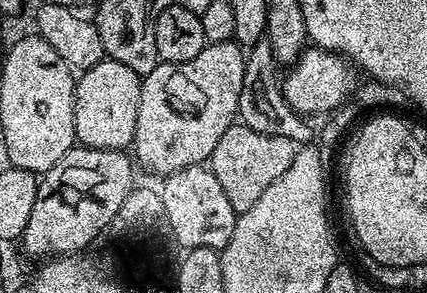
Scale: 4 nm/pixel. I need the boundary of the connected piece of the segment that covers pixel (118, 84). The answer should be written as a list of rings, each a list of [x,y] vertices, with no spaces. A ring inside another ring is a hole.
[[[103,58],[92,69],[81,72],[74,84],[74,137],[81,146],[92,149],[126,151],[136,133],[136,113],[140,109],[142,79],[120,65],[120,61]]]

